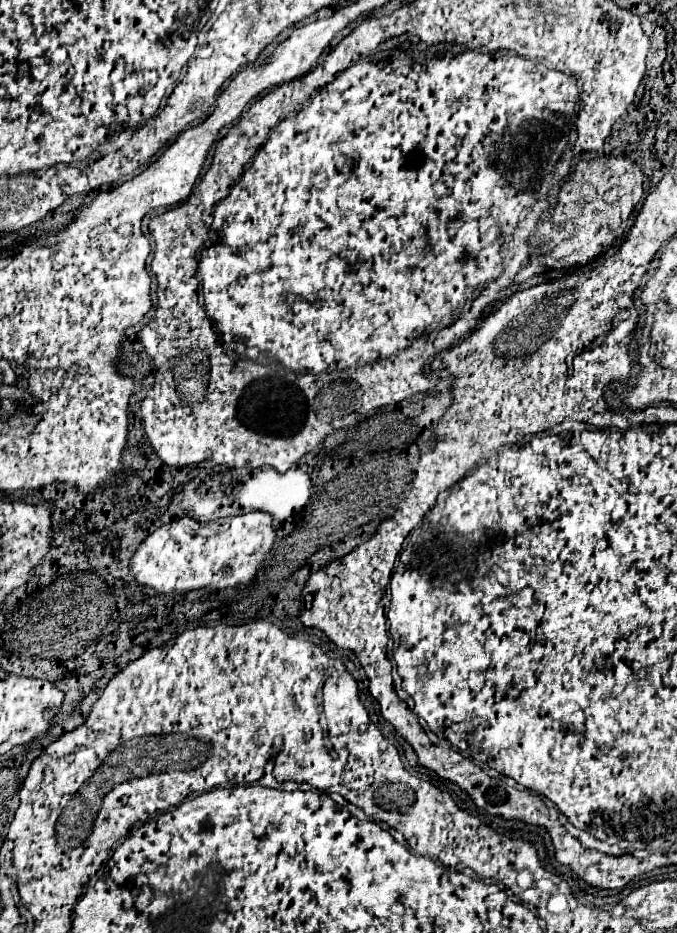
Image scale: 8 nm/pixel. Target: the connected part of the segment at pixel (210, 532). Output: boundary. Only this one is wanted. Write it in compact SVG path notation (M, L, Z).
M257 511L239 517L225 517L211 523L199 523L191 517L174 519L155 529L131 559L135 579L159 593L187 589L223 589L249 583L275 541L275 529L269 515Z

